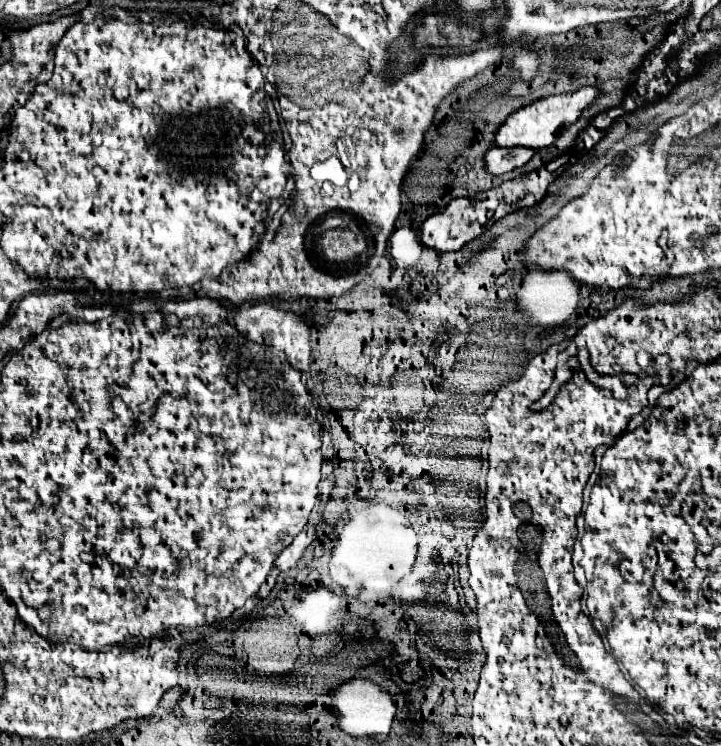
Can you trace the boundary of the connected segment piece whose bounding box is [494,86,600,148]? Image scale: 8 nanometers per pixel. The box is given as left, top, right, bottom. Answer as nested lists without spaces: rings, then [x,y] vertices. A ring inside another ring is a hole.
[[[580,88],[572,94],[554,94],[554,96],[546,96],[542,100],[536,100],[534,104],[528,104],[524,108],[520,108],[518,112],[510,114],[506,124],[500,126],[500,130],[496,132],[496,146],[502,148],[512,148],[512,146],[528,146],[528,148],[546,148],[552,146],[554,140],[558,138],[558,132],[566,126],[572,126],[580,114],[590,108],[594,104],[594,100],[600,96],[600,90],[596,88]]]

